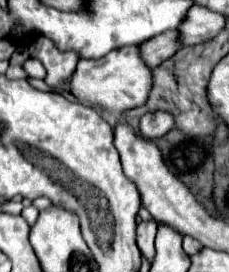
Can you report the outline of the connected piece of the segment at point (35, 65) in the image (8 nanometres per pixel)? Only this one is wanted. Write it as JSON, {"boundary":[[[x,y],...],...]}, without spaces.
{"boundary":[[[28,58],[28,60],[24,62],[24,70],[26,70],[26,74],[32,76],[32,78],[44,78],[44,76],[46,76],[46,70],[44,70],[42,62],[36,60],[36,58]]]}

